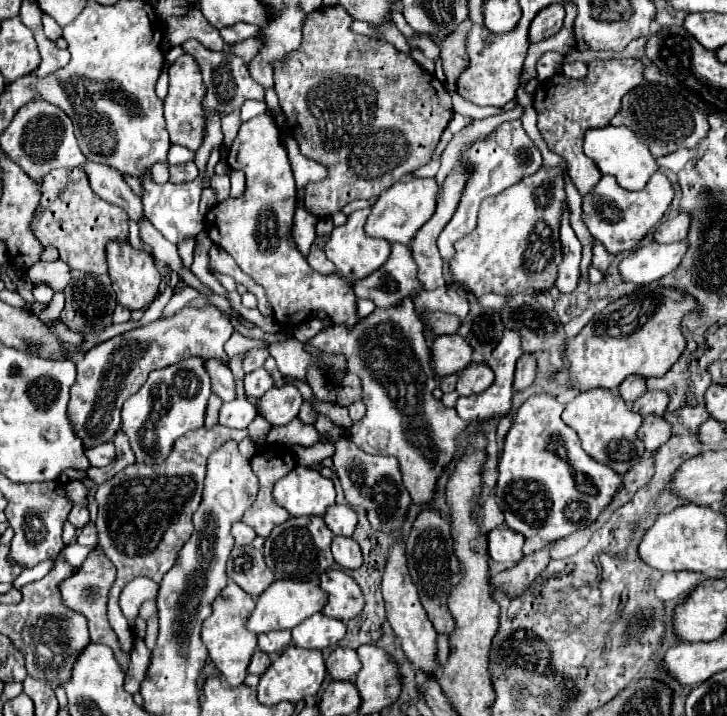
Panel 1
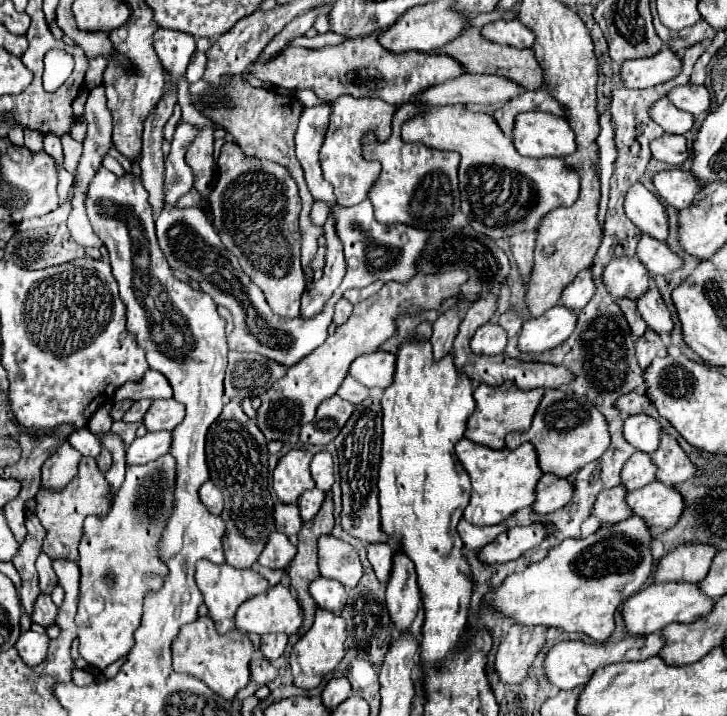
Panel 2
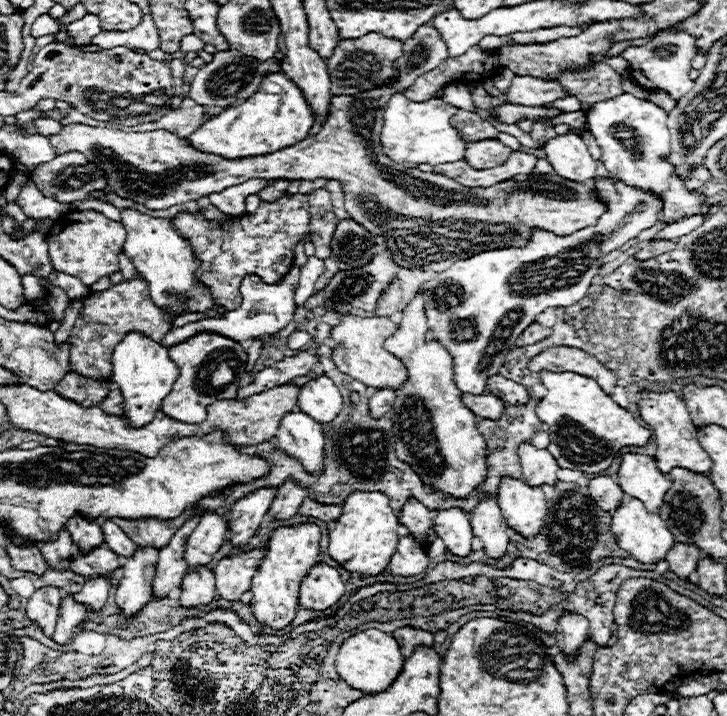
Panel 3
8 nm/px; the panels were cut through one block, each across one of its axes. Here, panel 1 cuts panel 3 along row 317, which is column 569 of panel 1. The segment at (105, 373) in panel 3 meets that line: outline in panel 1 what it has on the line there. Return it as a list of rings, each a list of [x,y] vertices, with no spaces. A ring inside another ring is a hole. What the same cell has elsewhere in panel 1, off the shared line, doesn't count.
[[[594,60],[588,64],[586,82],[574,82],[564,74],[554,74],[536,88],[534,108],[538,112],[538,130],[548,148],[566,160],[568,176],[576,184],[580,196],[588,196],[602,178],[598,166],[584,154],[584,134],[610,124],[620,110],[622,96],[644,84],[644,68],[646,64],[642,60]]]

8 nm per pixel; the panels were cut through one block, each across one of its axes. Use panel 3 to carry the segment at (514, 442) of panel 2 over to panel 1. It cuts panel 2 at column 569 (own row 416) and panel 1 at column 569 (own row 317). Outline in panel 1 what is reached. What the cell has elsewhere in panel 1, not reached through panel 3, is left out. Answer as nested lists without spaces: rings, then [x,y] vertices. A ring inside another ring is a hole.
[[[594,388],[580,392],[562,412],[562,420],[574,428],[582,440],[582,448],[600,464],[610,466],[620,476],[624,476],[644,454],[644,442],[638,438],[638,428],[642,426],[642,414],[632,412],[630,406],[620,398],[618,392],[606,388]]]

